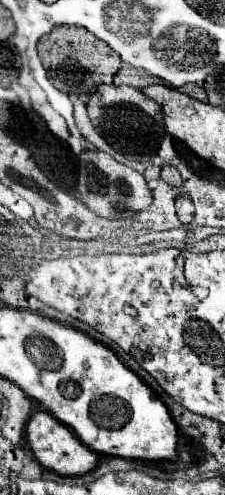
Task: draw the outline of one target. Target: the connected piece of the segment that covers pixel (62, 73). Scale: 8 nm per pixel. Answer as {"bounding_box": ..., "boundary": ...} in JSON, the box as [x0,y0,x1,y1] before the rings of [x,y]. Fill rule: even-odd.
{"bounding_box":[38,26,120,94],"boundary":[[[58,26],[54,28],[54,32],[42,36],[42,40],[38,42],[38,56],[50,76],[50,82],[66,94],[90,94],[100,84],[112,84],[112,78],[120,68],[120,58],[116,56],[116,52],[110,52],[110,48],[102,44],[102,40],[90,36],[90,32],[86,32],[84,28],[74,26]]]}

